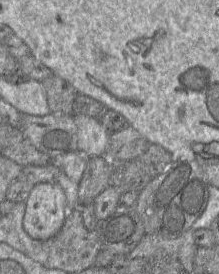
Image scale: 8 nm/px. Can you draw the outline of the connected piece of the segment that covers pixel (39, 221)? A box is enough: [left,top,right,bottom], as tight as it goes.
[23,182,69,240]

